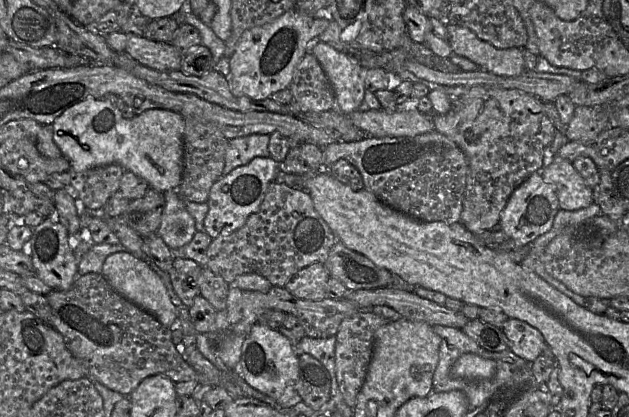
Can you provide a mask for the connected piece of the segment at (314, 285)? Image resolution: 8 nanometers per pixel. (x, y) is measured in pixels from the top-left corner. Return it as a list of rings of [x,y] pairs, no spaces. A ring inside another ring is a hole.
[[[313,263],[297,272],[284,286],[293,296],[311,301],[327,297],[330,274],[324,263]]]

